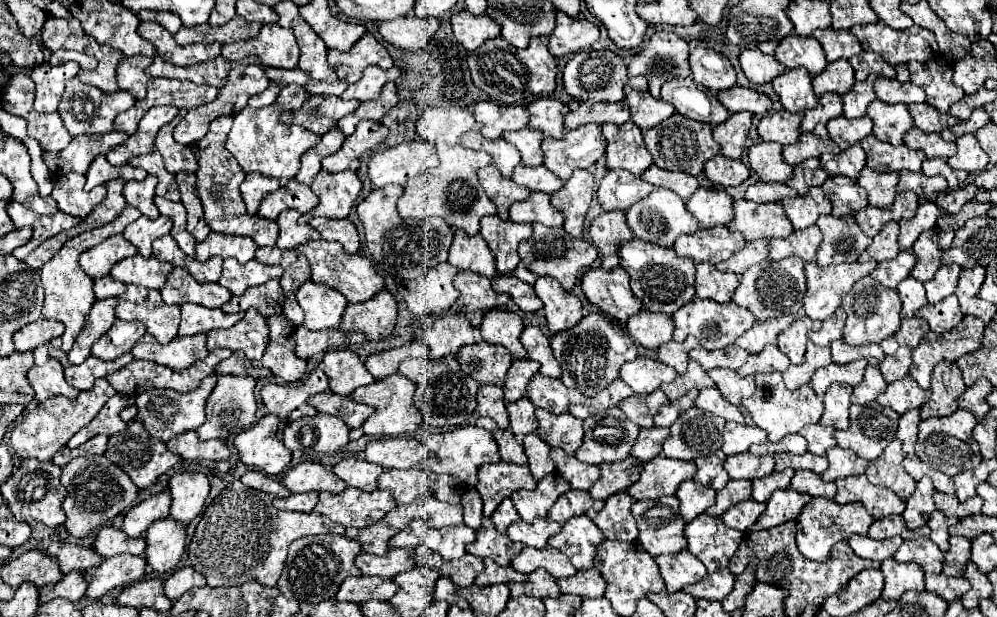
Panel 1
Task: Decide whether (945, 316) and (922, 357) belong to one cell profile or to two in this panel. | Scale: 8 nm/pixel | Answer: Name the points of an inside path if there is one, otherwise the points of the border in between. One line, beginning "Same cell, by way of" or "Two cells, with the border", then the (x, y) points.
Two cells, with the border (928, 330), (934, 331), (938, 334), (946, 333), (947, 331), (953, 329), (953, 327), (956, 327), (961, 322), (961, 319), (963, 319), (964, 316)

